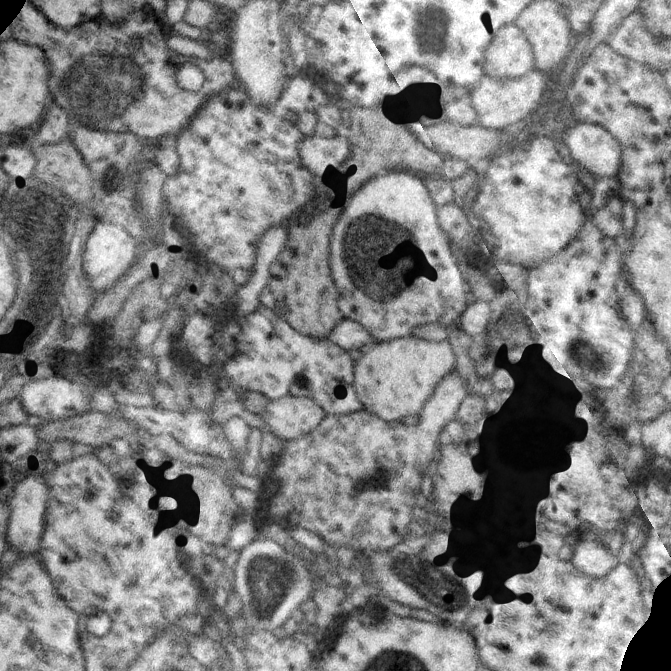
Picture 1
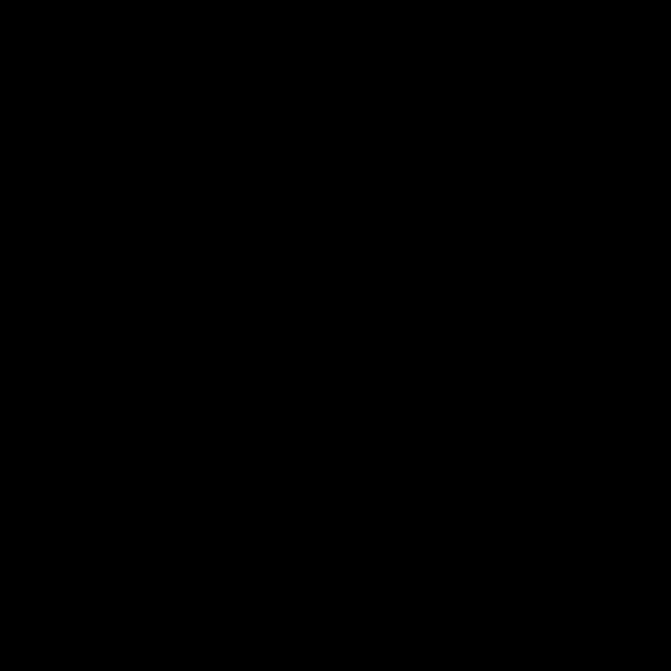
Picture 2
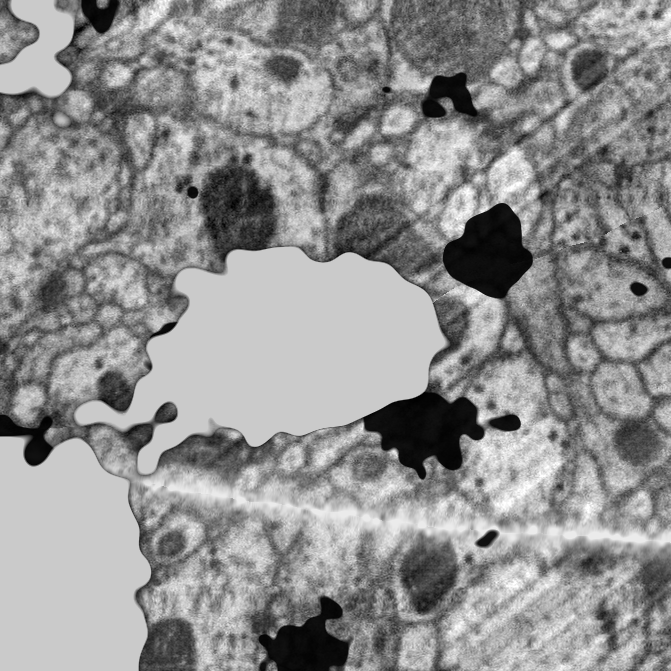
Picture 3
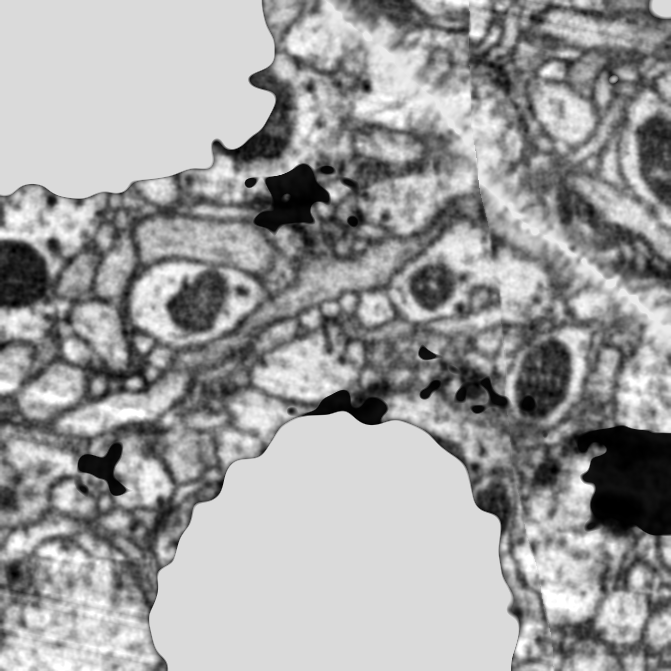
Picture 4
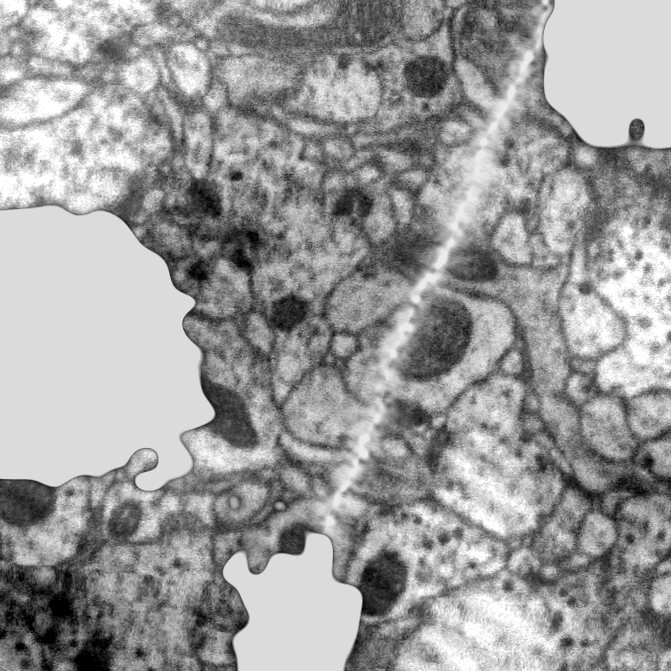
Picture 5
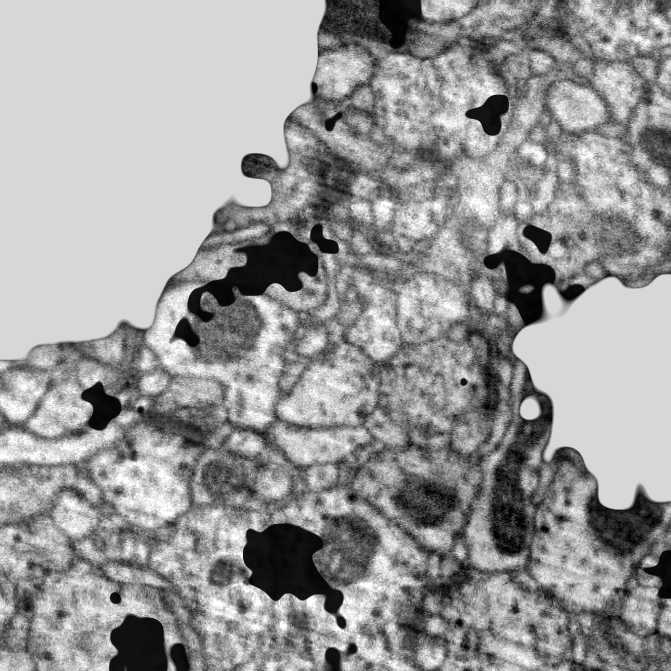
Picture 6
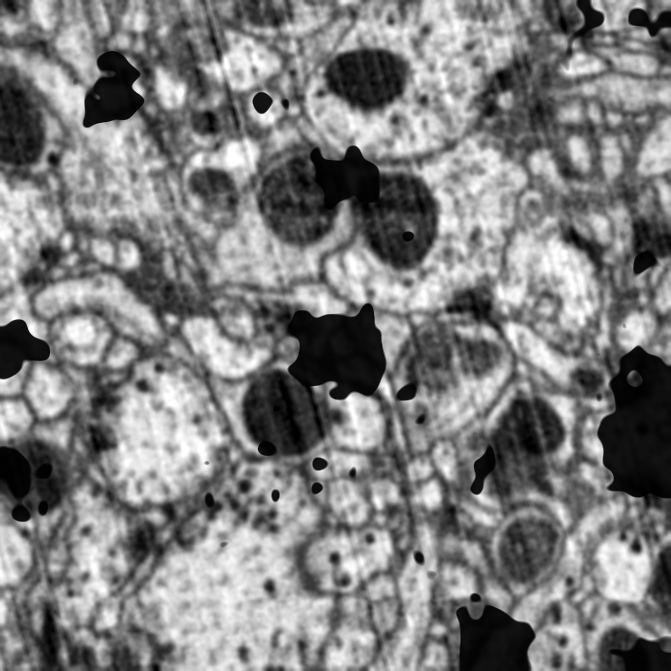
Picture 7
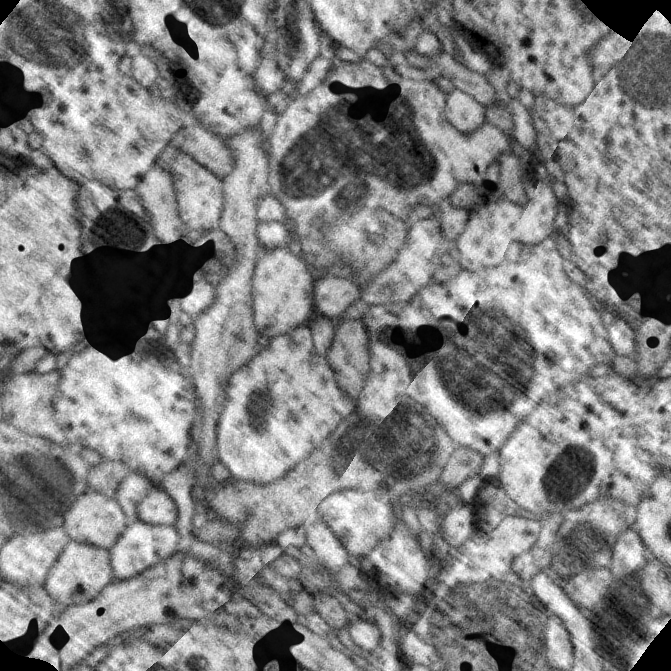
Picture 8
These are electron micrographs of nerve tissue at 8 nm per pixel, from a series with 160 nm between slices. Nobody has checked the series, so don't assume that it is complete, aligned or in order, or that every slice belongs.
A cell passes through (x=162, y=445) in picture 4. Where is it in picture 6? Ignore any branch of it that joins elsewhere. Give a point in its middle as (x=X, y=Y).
(x=220, y=477)

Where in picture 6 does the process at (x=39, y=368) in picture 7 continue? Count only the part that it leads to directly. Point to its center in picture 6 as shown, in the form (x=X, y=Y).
(x=66, y=409)

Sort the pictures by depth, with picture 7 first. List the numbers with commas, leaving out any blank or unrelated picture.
7, 8, 3, 5, 1, 6, 4

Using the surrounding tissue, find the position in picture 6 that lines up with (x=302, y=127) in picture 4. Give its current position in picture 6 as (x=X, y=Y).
(x=313, y=150)

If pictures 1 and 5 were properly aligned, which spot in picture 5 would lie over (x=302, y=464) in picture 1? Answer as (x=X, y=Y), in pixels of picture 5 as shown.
(x=211, y=339)

